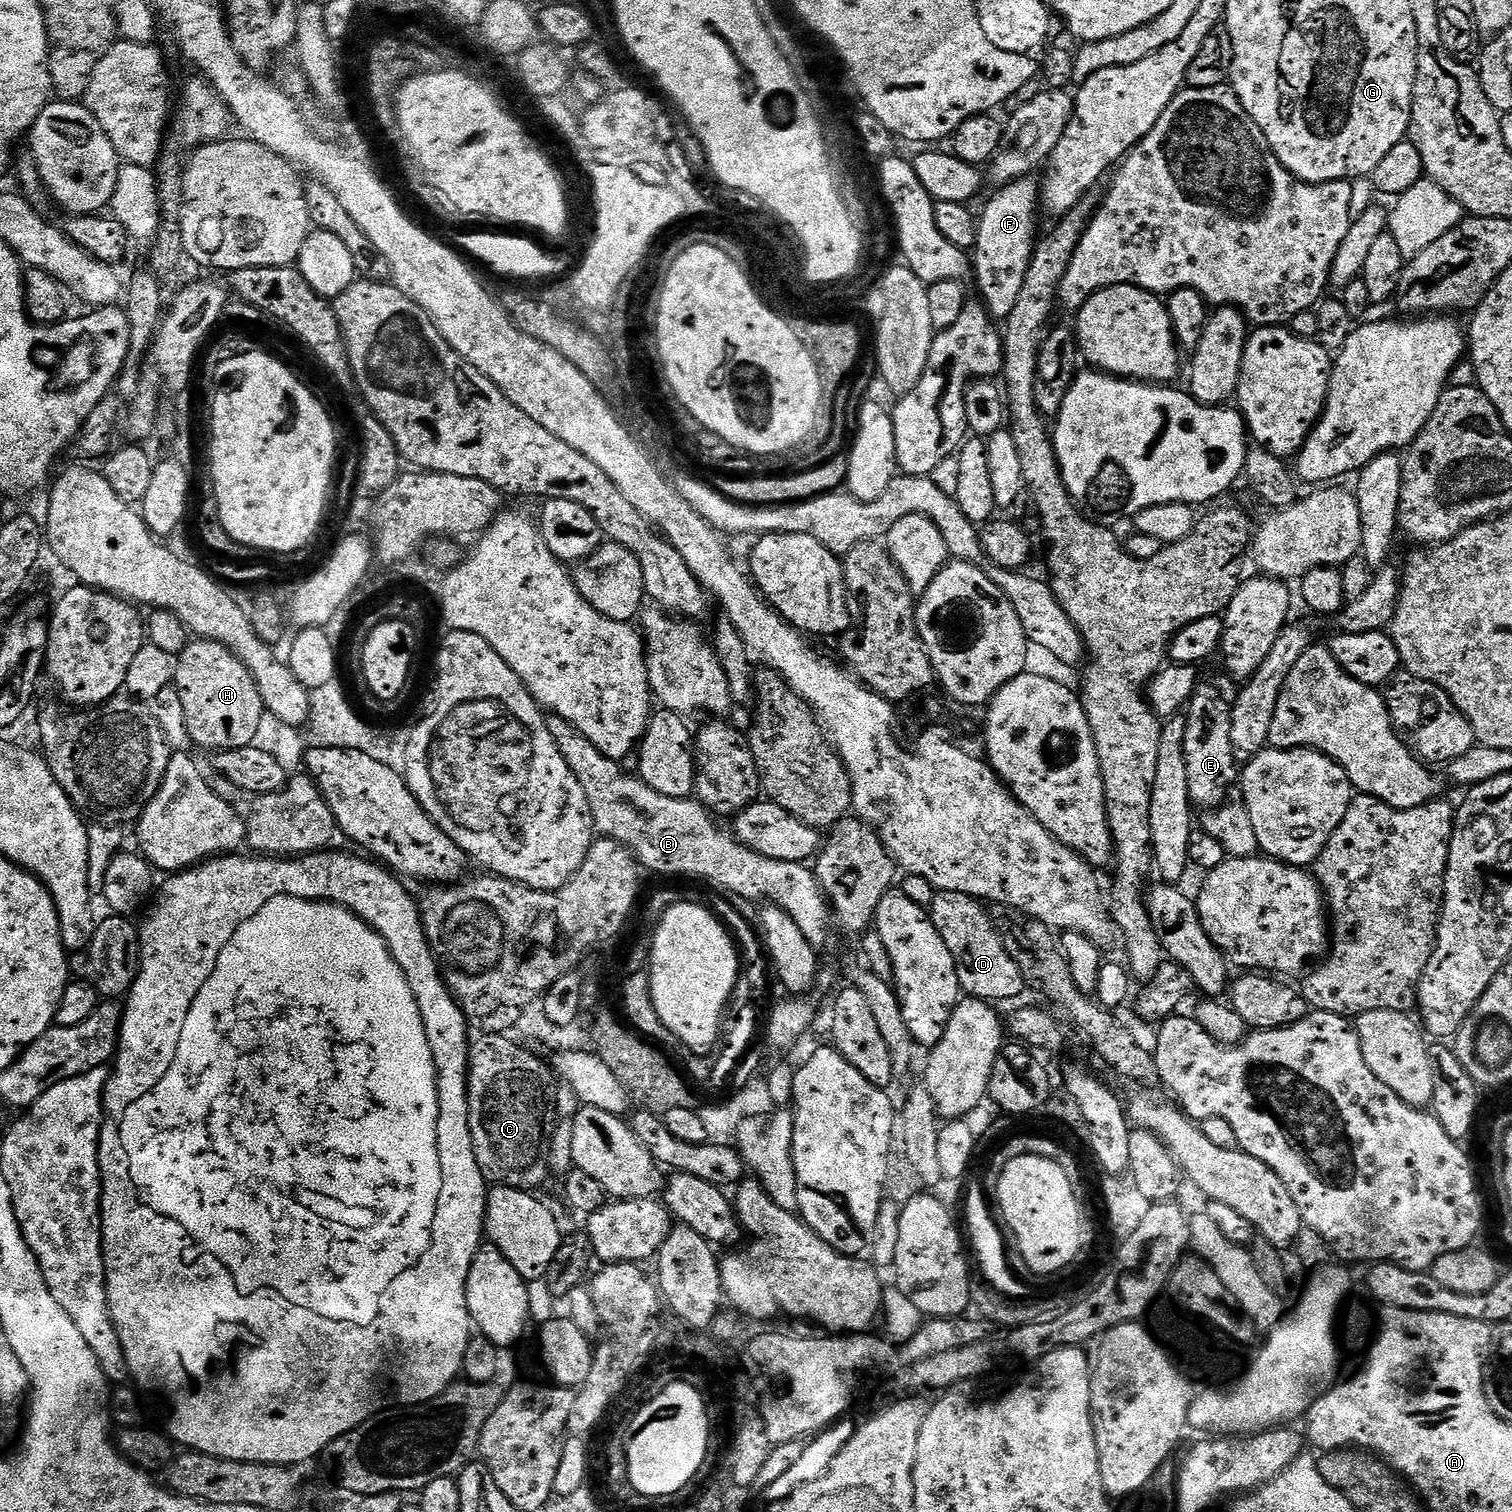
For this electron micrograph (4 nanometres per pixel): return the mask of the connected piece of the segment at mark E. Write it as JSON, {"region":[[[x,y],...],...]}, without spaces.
{"region":[[[1200,682],[1197,683],[1195,692],[1186,706],[1187,712],[1184,718],[1186,721],[1184,752],[1188,766],[1189,796],[1193,805],[1199,809],[1220,808],[1227,803],[1230,787],[1232,789],[1235,787],[1240,773],[1231,703],[1216,687]]]}

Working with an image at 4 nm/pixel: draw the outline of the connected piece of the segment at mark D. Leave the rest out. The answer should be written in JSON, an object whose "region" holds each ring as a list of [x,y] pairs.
{"region":[[[937,891],[930,915],[942,942],[946,942],[956,960],[961,989],[977,1000],[1012,1000],[1020,991],[1025,991],[1024,976],[1014,957],[1008,953],[1008,945],[1000,937],[999,927],[984,908],[987,907],[973,896]]]}

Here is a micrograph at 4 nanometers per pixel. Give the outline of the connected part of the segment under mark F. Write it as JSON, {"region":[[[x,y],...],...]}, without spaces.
{"region":[[[1027,176],[999,187],[994,193],[978,218],[979,232],[972,252],[972,270],[974,276],[976,272],[980,298],[989,315],[996,320],[1005,320],[1018,302],[1035,252],[1041,187],[1035,177]]]}

